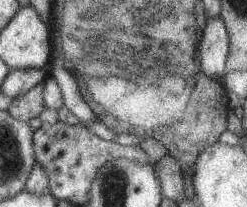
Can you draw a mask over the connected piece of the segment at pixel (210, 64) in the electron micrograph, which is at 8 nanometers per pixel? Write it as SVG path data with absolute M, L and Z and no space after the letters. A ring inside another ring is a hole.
M222 17L208 18L205 21L198 56L207 77L223 79L226 74L226 59L230 48L230 39Z

